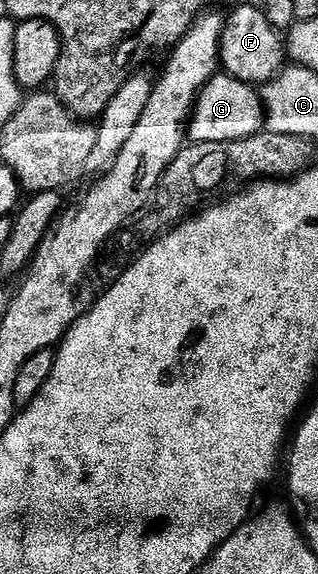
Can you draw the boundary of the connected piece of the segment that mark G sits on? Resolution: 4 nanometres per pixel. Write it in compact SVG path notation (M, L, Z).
M217 75L211 77L196 94L186 133L192 141L233 141L261 132L265 125L261 94L245 81L227 75Z

